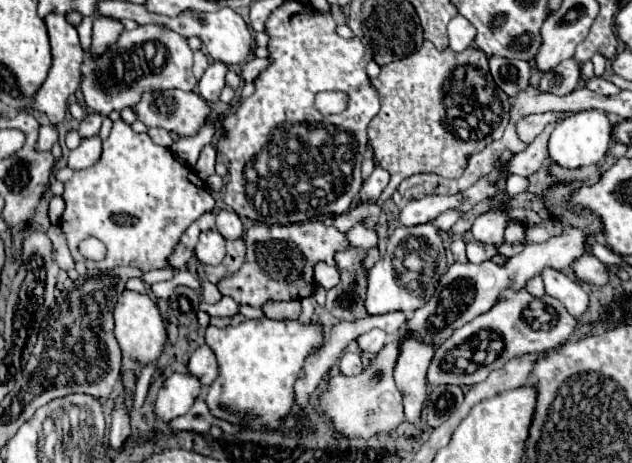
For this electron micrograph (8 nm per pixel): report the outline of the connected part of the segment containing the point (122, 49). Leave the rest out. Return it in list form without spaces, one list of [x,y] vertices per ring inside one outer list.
[[[138,25],[132,31],[122,31],[118,41],[112,43],[102,55],[94,55],[90,49],[86,49],[80,73],[80,89],[86,107],[98,111],[100,115],[110,115],[112,111],[138,105],[146,91],[194,91],[198,85],[192,75],[192,49],[188,39],[158,25]]]

